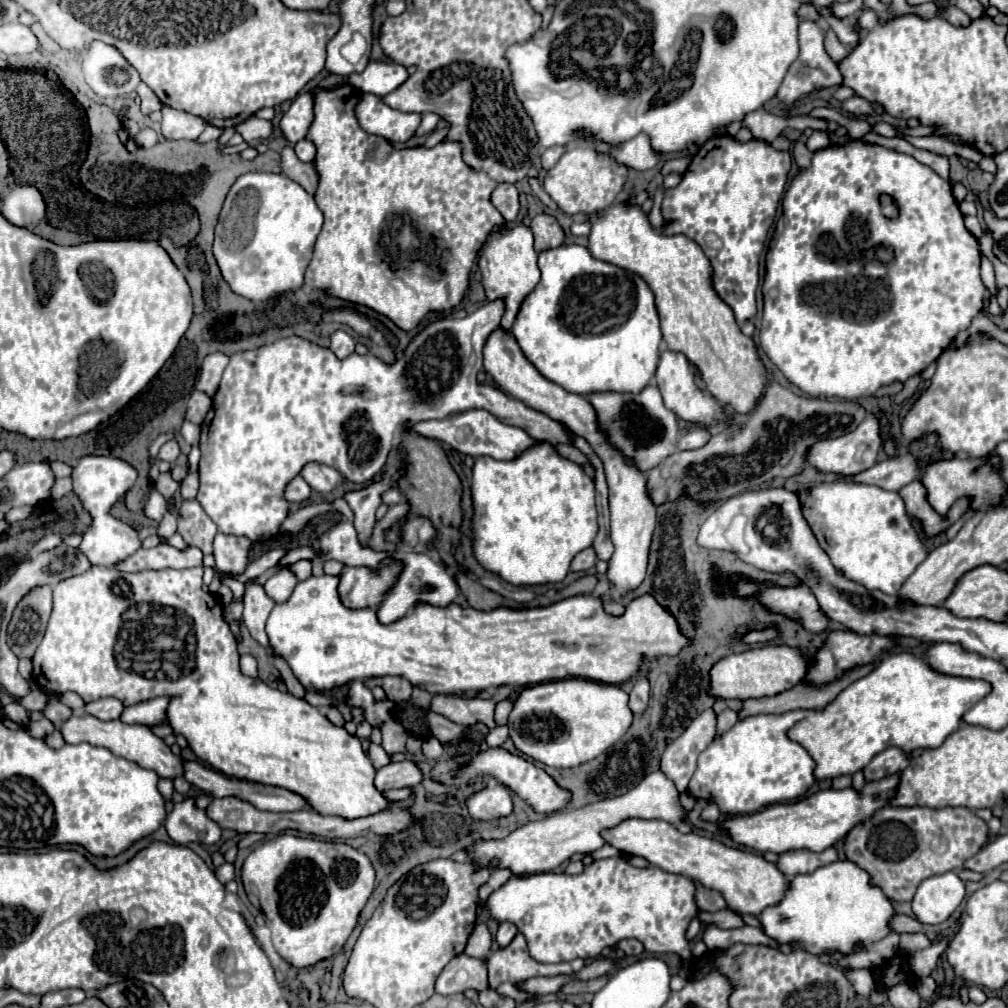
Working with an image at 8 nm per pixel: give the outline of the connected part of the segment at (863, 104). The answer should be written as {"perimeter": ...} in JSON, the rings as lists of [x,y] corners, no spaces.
{"perimeter":[[[854,96],[854,98],[850,98],[850,100],[844,100],[844,102],[842,102],[842,110],[848,112],[850,116],[856,116],[856,118],[866,116],[866,114],[874,114],[872,104],[870,104],[868,100],[860,98],[860,96]]]}

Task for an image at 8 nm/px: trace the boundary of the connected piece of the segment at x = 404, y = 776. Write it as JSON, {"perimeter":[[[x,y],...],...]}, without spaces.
{"perimeter":[[[396,762],[396,764],[384,766],[376,772],[374,786],[376,786],[376,790],[386,792],[386,790],[392,790],[392,788],[416,786],[418,782],[420,782],[420,772],[414,766],[414,762]]]}

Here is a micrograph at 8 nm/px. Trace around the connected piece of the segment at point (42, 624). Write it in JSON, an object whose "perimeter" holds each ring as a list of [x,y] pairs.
{"perimeter":[[[40,586],[26,594],[8,626],[8,644],[18,658],[32,658],[42,642],[52,612],[52,588]]]}

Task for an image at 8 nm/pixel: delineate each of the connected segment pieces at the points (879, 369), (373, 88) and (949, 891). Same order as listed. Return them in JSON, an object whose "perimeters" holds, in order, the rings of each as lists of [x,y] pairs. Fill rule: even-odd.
{"perimeters":[[[[850,140],[846,144],[830,144],[830,146],[834,148],[822,148],[814,152],[812,164],[792,178],[790,188],[784,194],[782,218],[776,224],[774,236],[766,252],[766,276],[762,284],[764,312],[760,324],[760,346],[768,354],[768,358],[776,364],[776,368],[804,394],[810,394],[814,398],[824,396],[824,398],[856,400],[862,396],[872,396],[878,388],[886,384],[906,382],[908,378],[924,372],[952,344],[956,334],[960,330],[966,330],[972,318],[982,312],[986,286],[980,280],[978,240],[966,230],[964,216],[946,180],[942,180],[930,166],[920,164],[914,156],[900,154],[896,150],[878,144]],[[880,196],[890,196],[892,202],[898,204],[896,218],[886,218],[882,214]]],[[[370,62],[362,74],[352,74],[348,82],[360,92],[386,96],[408,80],[404,66],[394,62]]],[[[944,872],[922,880],[912,910],[922,924],[942,924],[964,900],[964,882],[956,872]]]]}

